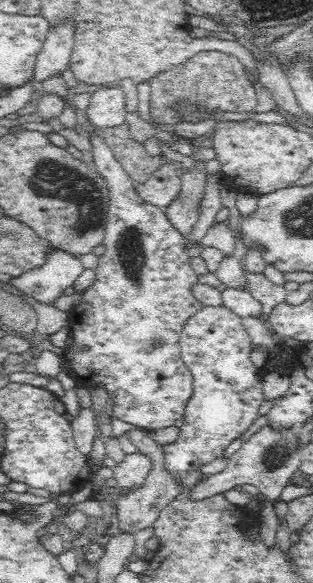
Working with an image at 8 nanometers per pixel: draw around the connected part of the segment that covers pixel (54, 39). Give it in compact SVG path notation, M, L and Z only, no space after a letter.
M69 24L53 28L41 51L37 52L31 79L43 82L53 78L55 74L62 73L67 67L73 46L74 30Z

